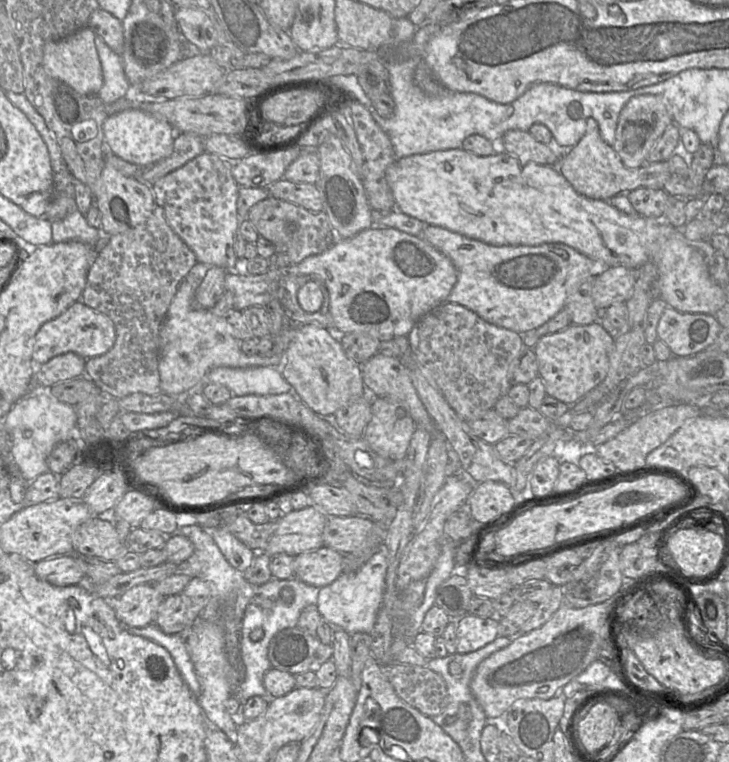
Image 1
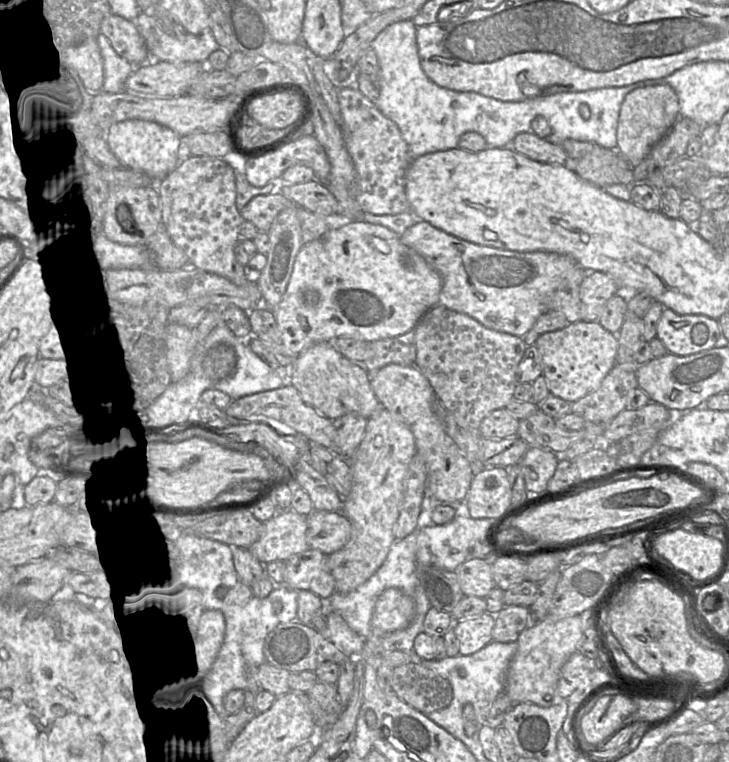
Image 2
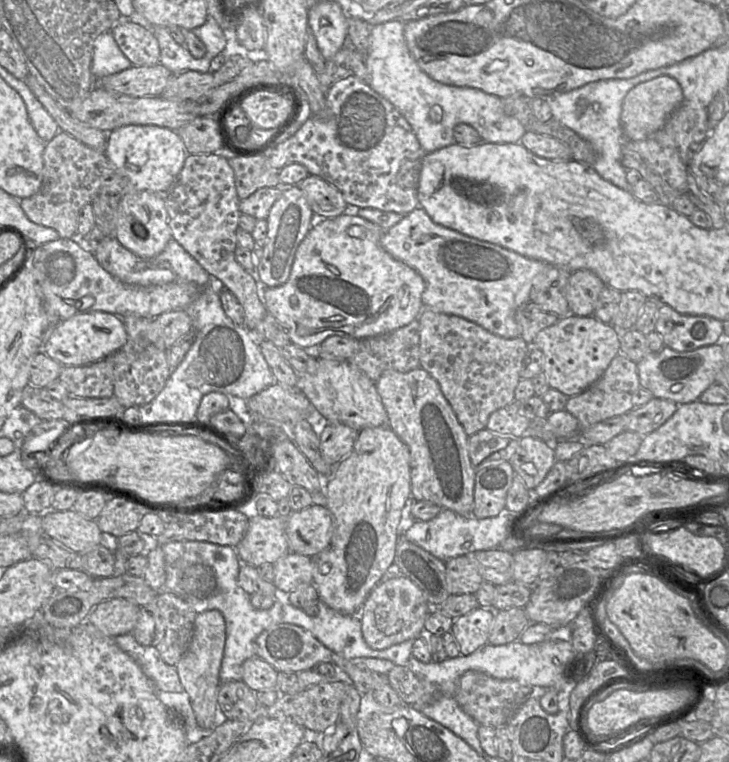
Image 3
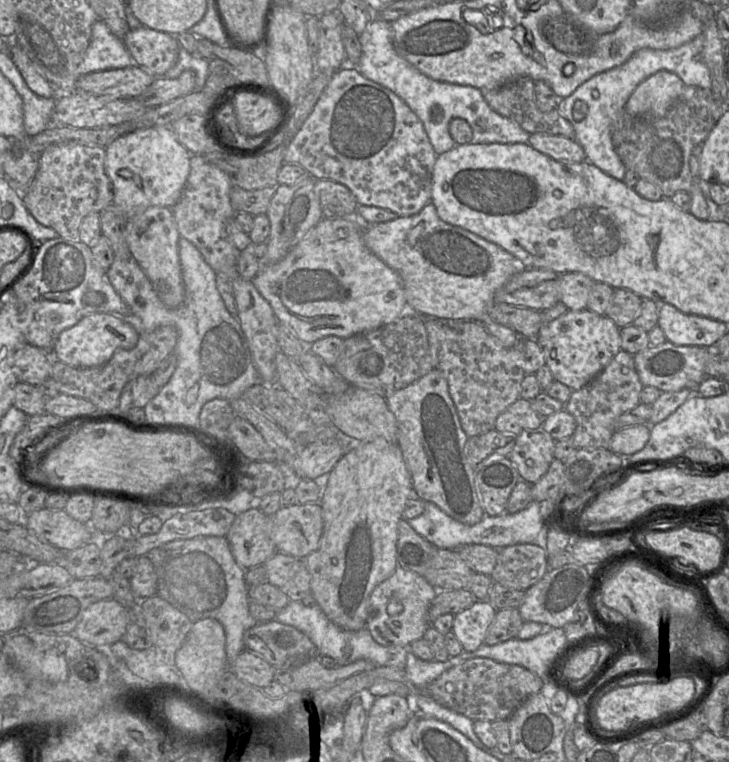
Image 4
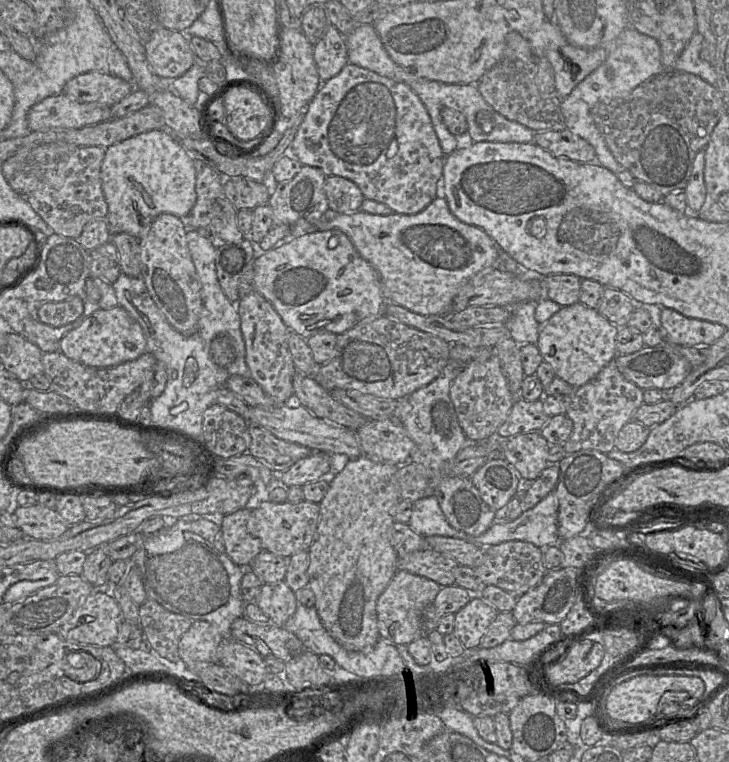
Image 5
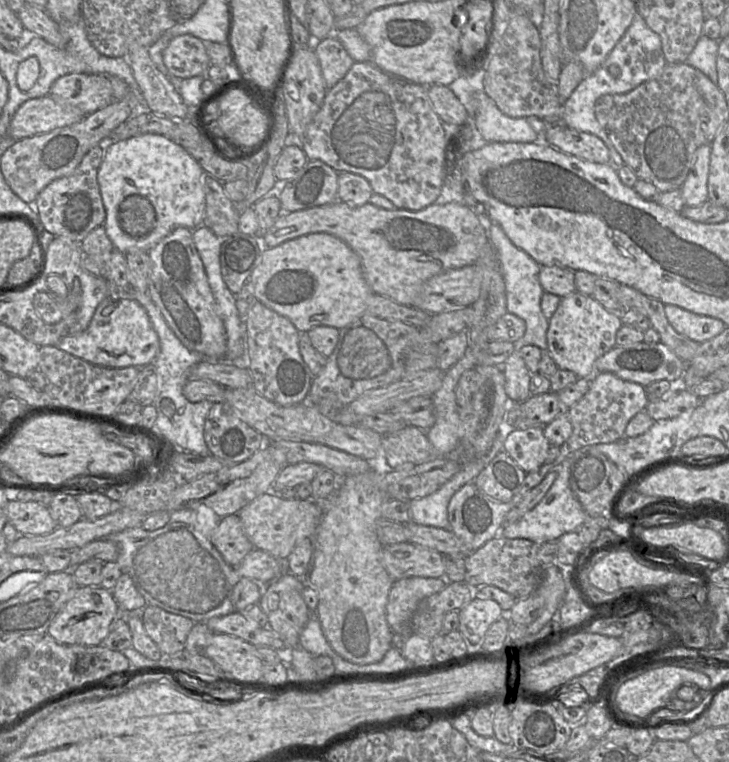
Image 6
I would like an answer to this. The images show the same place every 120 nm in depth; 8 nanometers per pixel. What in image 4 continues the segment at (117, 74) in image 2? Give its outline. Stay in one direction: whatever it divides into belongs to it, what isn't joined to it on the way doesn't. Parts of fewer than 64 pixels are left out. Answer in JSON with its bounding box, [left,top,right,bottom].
[79,19,136,75]

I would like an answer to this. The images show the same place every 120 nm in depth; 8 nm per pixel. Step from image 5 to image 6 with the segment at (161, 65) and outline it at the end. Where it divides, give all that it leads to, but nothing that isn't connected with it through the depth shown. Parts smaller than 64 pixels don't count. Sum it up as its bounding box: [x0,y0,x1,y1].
[163,34,211,79]

